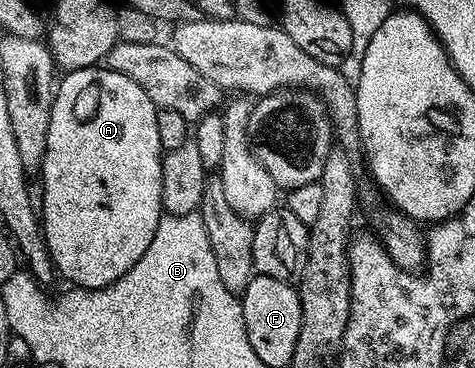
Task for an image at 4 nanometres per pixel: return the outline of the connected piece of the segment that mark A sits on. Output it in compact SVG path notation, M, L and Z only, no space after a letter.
M95 65L85 67L76 72L77 78L82 79L74 87L74 96L67 105L60 97L55 98L51 105L51 120L48 124L47 151L44 153L40 168L40 178L42 177L42 207L40 203L40 230L42 237L46 241L46 248L50 250L50 256L54 262L57 274L66 279L71 279L73 286L78 289L95 291L101 287L107 287L116 282L140 257L144 257L144 249L152 245L152 233L156 233L156 225L163 217L162 210L162 157L163 150L160 145L160 137L156 130L156 117L159 108L154 106L152 97L144 87L136 85L124 73L111 70L106 65Z

